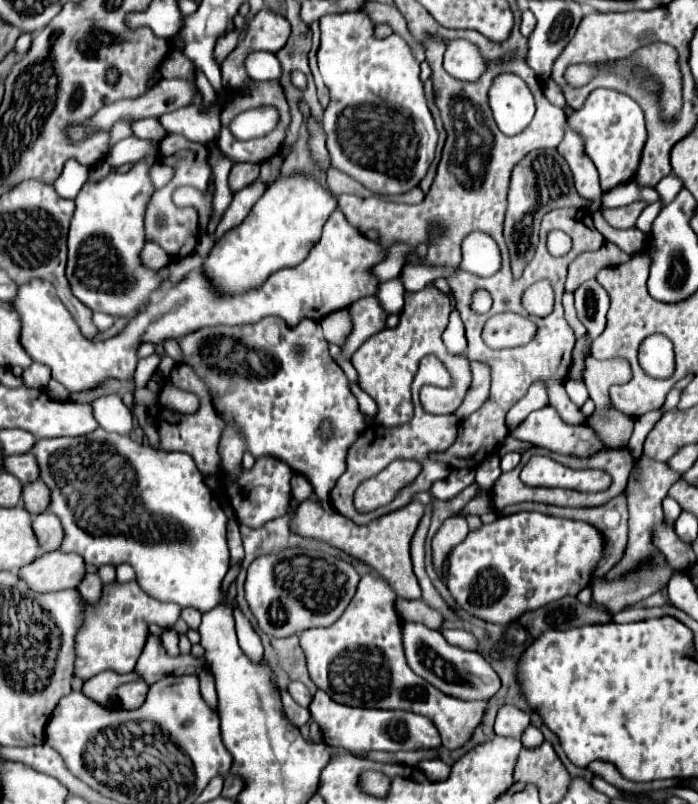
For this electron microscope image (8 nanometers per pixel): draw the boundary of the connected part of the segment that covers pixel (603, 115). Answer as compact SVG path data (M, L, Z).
M595 89L589 93L583 107L567 117L567 125L583 137L585 151L599 171L603 191L609 191L615 185L627 183L635 177L647 131L643 113L633 99L613 89Z

